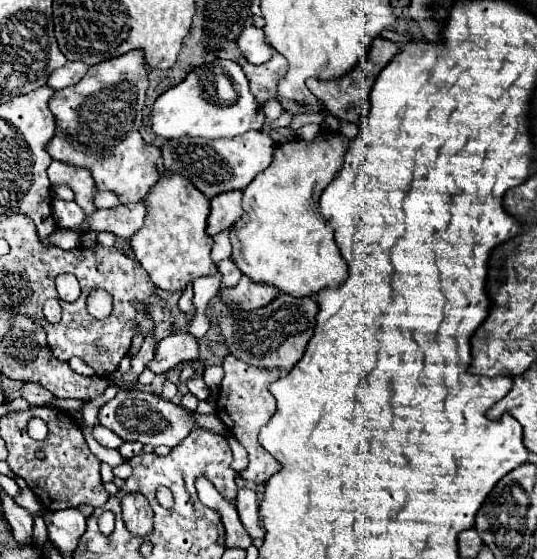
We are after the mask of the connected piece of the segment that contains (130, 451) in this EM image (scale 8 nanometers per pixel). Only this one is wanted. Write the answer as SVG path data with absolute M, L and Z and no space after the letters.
M125 441L125 443L119 447L119 453L121 453L121 457L123 457L123 459L131 459L131 457L139 455L139 453L141 453L141 449L143 449L143 445L141 445L141 443Z

